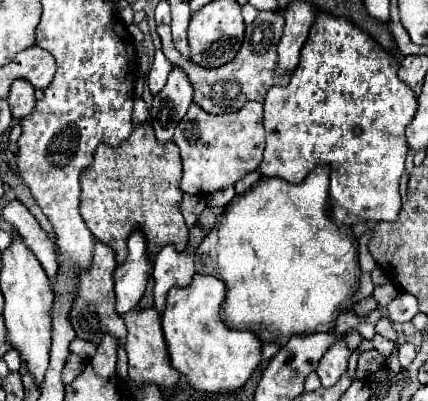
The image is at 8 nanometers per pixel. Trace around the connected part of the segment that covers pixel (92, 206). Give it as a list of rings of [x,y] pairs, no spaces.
[[[148,122],[134,126],[128,146],[100,144],[94,162],[80,174],[82,204],[80,214],[96,240],[114,248],[118,262],[126,258],[126,240],[134,228],[140,228],[148,240],[148,252],[154,258],[166,244],[184,248],[188,226],[180,212],[182,158],[174,142],[160,144]]]

